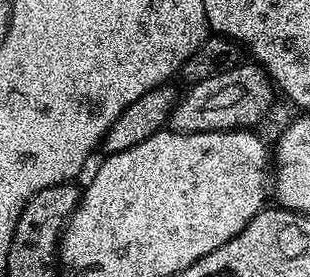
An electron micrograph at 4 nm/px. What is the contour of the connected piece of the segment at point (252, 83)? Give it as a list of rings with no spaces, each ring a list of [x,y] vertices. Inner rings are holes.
[[[241,64],[230,68],[230,72],[203,78],[198,85],[187,87],[172,109],[170,126],[180,134],[256,128],[263,120],[264,113],[272,106],[272,94],[274,95],[272,80],[259,66]]]

